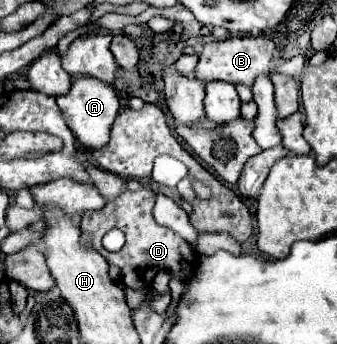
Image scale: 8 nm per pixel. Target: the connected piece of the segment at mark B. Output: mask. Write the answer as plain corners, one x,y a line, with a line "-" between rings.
230,38
222,42
208,42
204,44
200,52
200,60
194,70
194,78
200,82
212,82
212,80
224,80
230,84
244,84
252,86
258,76
270,74
270,62
274,52
274,42
270,38

